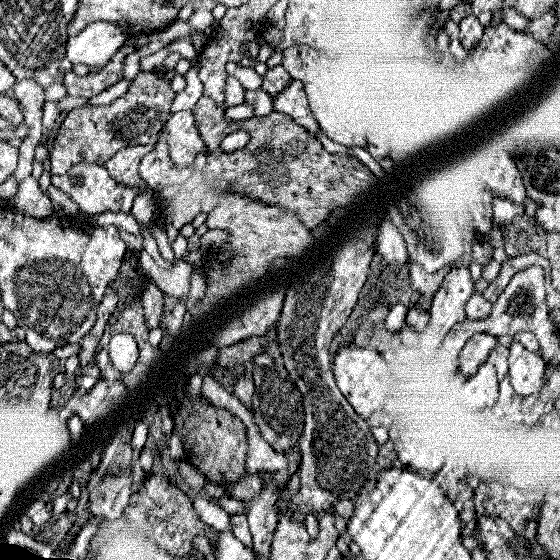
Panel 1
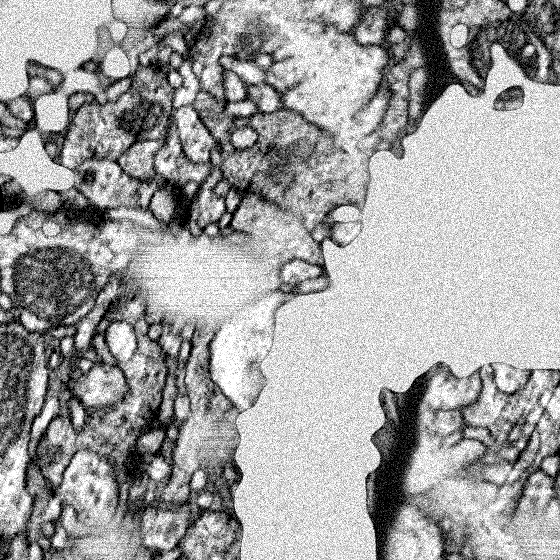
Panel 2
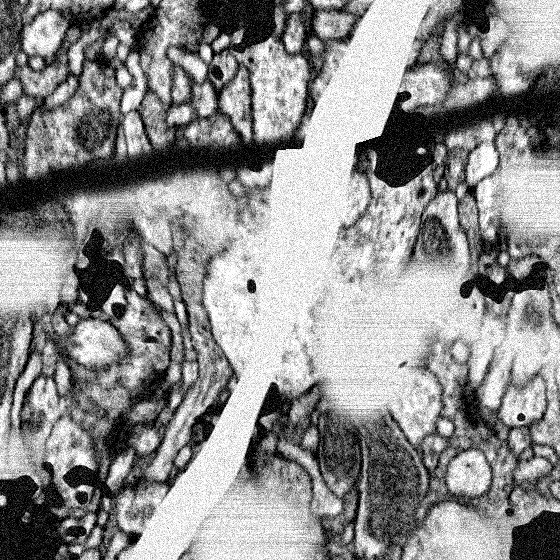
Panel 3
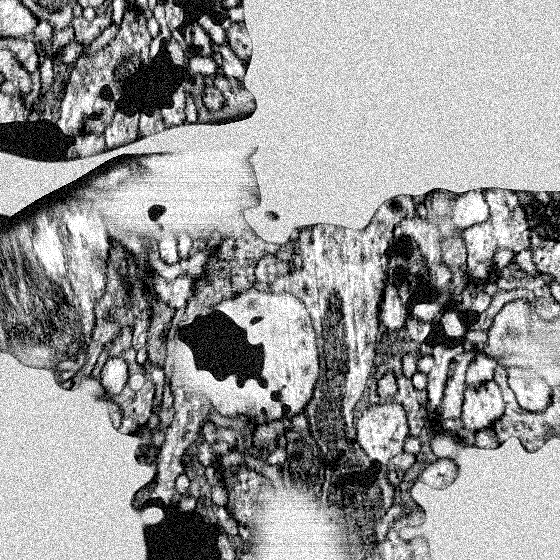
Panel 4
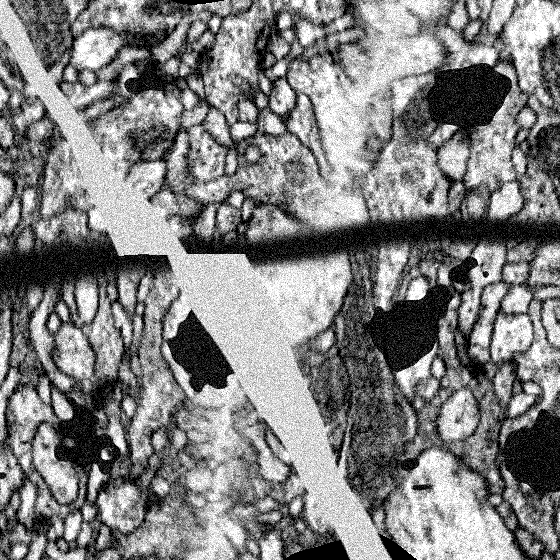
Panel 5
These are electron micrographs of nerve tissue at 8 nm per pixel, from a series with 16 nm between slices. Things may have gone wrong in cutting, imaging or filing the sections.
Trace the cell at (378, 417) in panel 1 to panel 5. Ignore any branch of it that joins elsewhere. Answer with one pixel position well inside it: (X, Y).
(430, 388)

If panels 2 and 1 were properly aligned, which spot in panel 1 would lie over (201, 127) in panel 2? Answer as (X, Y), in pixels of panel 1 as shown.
(193, 132)

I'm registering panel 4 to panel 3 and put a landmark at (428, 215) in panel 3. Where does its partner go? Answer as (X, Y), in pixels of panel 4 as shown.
(402, 234)

